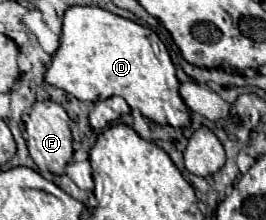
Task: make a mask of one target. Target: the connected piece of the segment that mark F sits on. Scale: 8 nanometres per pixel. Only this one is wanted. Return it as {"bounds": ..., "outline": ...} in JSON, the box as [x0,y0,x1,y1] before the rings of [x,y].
{"bounds":[25,100,72,174],"outline":[[[38,100],[32,106],[32,112],[28,114],[25,123],[26,142],[32,160],[40,170],[48,170],[50,174],[64,174],[64,168],[72,158],[72,132],[68,120],[70,118],[66,110],[54,100]]]}

